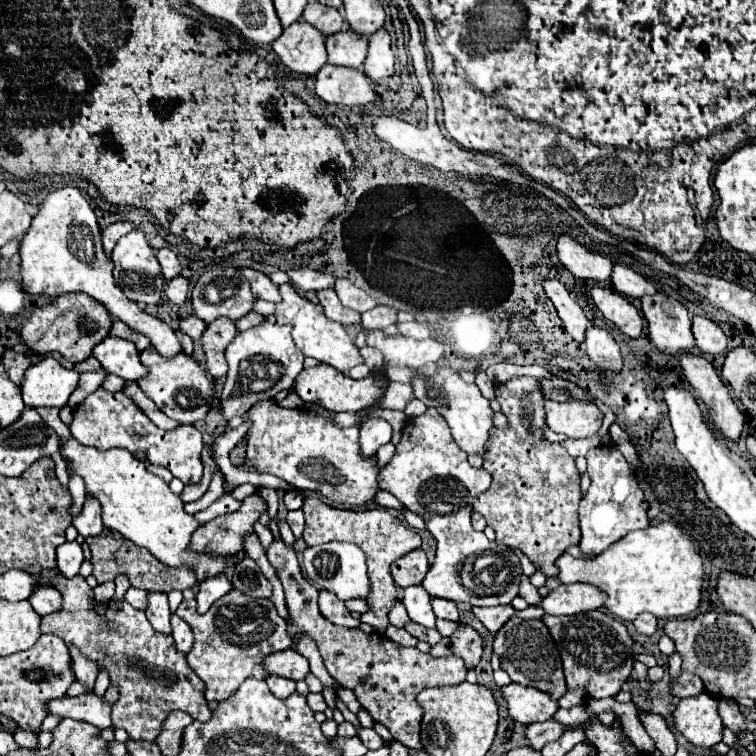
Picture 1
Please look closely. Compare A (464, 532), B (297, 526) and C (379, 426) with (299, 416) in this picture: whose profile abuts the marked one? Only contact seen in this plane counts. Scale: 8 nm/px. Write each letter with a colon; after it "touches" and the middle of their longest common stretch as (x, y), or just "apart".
A: touches (377, 479)
B: apart
C: touches (360, 445)

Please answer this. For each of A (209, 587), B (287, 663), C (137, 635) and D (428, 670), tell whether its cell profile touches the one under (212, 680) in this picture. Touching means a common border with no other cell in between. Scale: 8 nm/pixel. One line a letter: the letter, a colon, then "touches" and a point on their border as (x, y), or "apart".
A: touches (212, 605)
B: touches (273, 653)
C: touches (198, 676)
D: touches (289, 632)

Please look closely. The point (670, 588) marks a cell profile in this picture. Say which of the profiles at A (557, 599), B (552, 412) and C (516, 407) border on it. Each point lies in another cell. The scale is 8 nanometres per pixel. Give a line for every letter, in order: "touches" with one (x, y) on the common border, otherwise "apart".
A: touches (593, 585)
B: apart
C: touches (557, 565)

